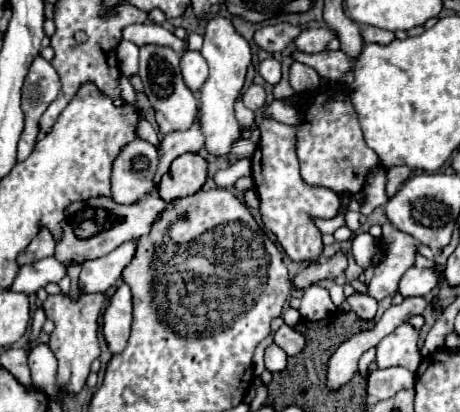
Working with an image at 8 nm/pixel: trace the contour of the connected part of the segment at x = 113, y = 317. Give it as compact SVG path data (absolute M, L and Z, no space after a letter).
M120 283L102 317L102 333L110 353L124 351L132 325L132 295L126 283Z

